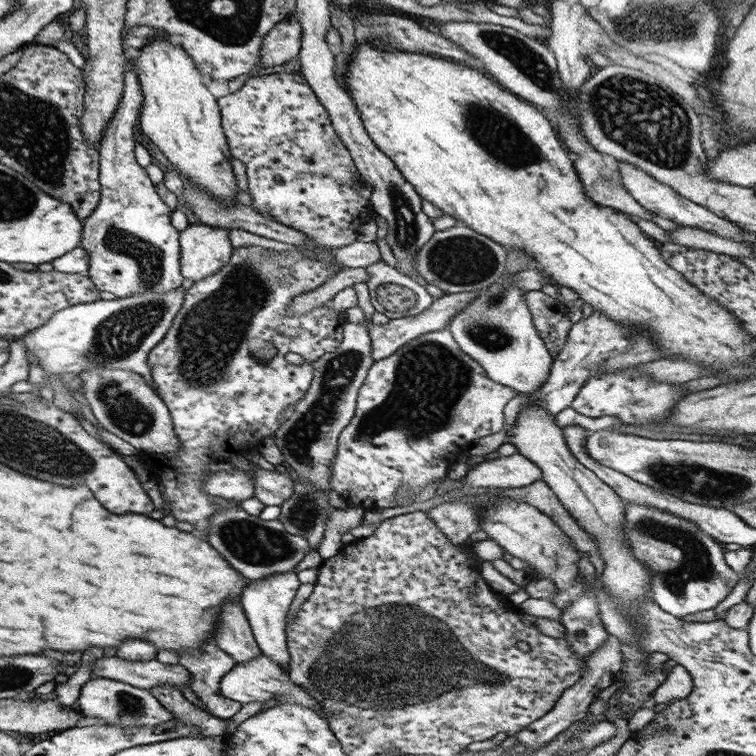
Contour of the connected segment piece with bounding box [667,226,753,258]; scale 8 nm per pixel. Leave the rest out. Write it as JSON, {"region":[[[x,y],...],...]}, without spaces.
{"region":[[[679,226],[679,229],[667,231],[670,234],[670,242],[689,246],[696,249],[709,250],[717,254],[725,254],[731,257],[753,258],[752,252],[746,244],[721,238],[713,232],[705,232],[700,228],[691,228],[690,226]]]}

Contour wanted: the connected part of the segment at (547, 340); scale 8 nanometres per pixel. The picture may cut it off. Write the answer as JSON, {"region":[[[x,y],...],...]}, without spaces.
{"region":[[[540,290],[526,291],[524,301],[531,315],[536,333],[541,338],[549,356],[561,352],[572,325],[567,317],[568,308],[557,299],[545,295]]]}

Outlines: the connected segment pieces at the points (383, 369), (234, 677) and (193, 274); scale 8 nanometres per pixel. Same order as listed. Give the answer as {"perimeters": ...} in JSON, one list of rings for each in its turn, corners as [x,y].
{"perimeters":[[[[445,328],[435,332],[427,332],[414,338],[407,342],[407,344],[401,346],[401,348],[397,348],[397,351],[393,352],[393,355],[375,361],[368,369],[366,378],[363,380],[355,399],[355,414],[353,414],[353,418],[351,418],[349,424],[341,430],[337,437],[335,454],[329,465],[331,474],[331,476],[329,476],[329,489],[344,499],[347,506],[361,507],[364,510],[375,510],[376,507],[395,507],[395,495],[399,487],[405,489],[407,493],[418,494],[420,490],[425,488],[430,482],[443,482],[447,476],[450,465],[456,460],[459,454],[463,453],[463,451],[471,445],[473,440],[481,438],[482,436],[489,436],[489,434],[501,430],[501,426],[503,426],[504,422],[503,408],[505,408],[507,402],[516,394],[519,394],[519,392],[491,381],[487,375],[485,375],[483,368],[457,347],[449,329]]],[[[262,652],[249,662],[237,662],[236,665],[226,672],[219,681],[218,691],[226,699],[240,702],[241,704],[249,702],[265,702],[271,698],[278,698],[277,702],[288,702],[289,704],[300,704],[321,716],[322,704],[310,697],[300,686],[289,680],[278,664],[269,660]]],[[[188,223],[185,229],[179,231],[180,275],[197,282],[225,266],[232,255],[227,231],[201,223]]]]}

